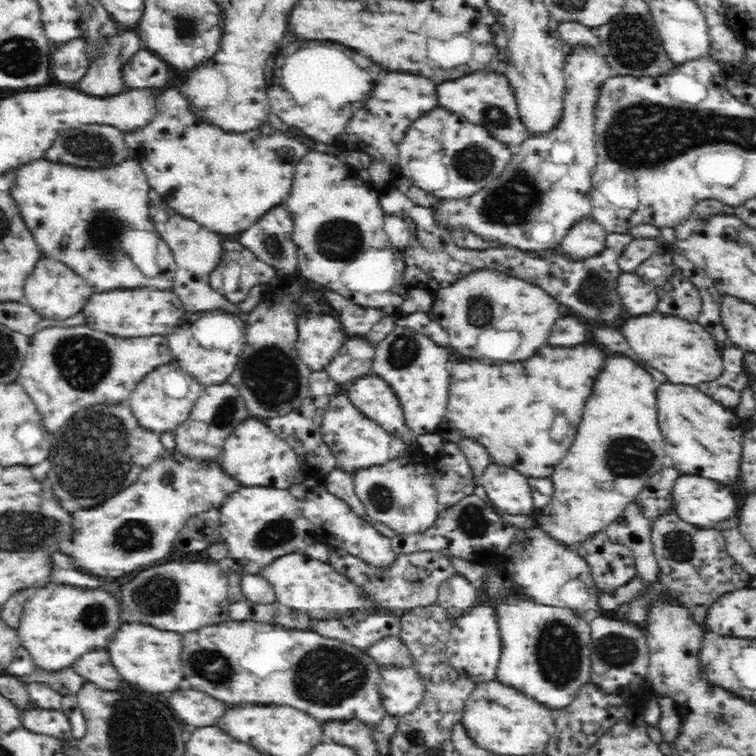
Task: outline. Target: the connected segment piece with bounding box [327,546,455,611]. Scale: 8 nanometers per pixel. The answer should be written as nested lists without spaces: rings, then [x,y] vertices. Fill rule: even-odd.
[[[330,546],[327,562],[332,568],[338,568],[338,572],[345,573],[356,584],[363,588],[370,588],[381,601],[380,607],[390,610],[406,610],[416,606],[428,606],[437,602],[437,590],[441,582],[448,578],[448,574],[454,574],[452,563],[441,553],[430,550],[418,550],[410,553],[394,554],[394,562],[388,566],[376,566],[367,560],[362,560],[346,550]]]

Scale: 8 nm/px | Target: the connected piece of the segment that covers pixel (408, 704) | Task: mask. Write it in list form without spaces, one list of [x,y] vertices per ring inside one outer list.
[[[382,667],[381,698],[386,710],[394,717],[415,712],[424,700],[426,685],[412,667]]]

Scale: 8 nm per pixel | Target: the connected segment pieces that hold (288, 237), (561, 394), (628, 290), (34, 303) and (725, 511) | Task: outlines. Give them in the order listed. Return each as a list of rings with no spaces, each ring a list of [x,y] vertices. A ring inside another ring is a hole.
[[[278,206],[270,212],[266,212],[266,216],[262,216],[254,226],[250,225],[248,230],[238,233],[238,236],[232,236],[232,239],[242,244],[247,251],[252,252],[258,260],[274,269],[276,275],[298,274],[300,261],[298,260],[298,248],[292,238],[294,234],[294,222],[290,212],[284,206]]]
[[[578,344],[574,348],[542,346],[538,354],[524,362],[506,364],[482,364],[478,360],[466,360],[454,366],[454,384],[450,384],[450,408],[444,418],[444,430],[438,432],[446,441],[457,441],[460,436],[477,438],[490,453],[493,462],[515,467],[524,476],[548,478],[560,458],[564,458],[576,438],[582,422],[584,406],[592,394],[594,382],[604,366],[604,350],[600,344]]]
[[[624,272],[618,279],[618,290],[622,294],[622,300],[624,300],[625,310],[628,310],[630,314],[628,316],[640,316],[640,314],[652,314],[657,310],[658,306],[658,292],[651,282],[644,280],[641,276],[638,276],[635,272]]]
[[[44,254],[27,276],[24,301],[42,316],[67,319],[75,312],[82,311],[85,302],[92,294],[90,288],[80,288],[80,286],[86,286],[86,280],[82,276],[72,272],[66,264],[62,264],[58,260],[50,260]]]
[[[696,475],[680,476],[674,486],[674,505],[672,509],[680,515],[682,520],[696,525],[701,529],[724,531],[729,527],[728,520],[738,514],[742,500],[736,500],[732,490],[714,480]]]

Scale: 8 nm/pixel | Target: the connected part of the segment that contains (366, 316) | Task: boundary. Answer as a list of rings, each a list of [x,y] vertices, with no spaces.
[[[326,292],[326,298],[330,300],[330,304],[334,304],[334,310],[345,332],[358,334],[358,337],[366,336],[376,322],[382,320],[386,315],[382,310],[356,306],[350,300],[342,298],[338,292]]]

